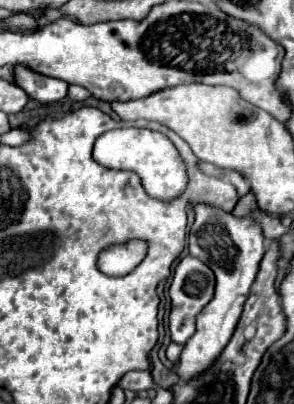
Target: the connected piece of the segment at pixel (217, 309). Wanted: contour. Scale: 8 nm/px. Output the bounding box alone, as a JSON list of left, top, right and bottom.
[176,205,266,381]

